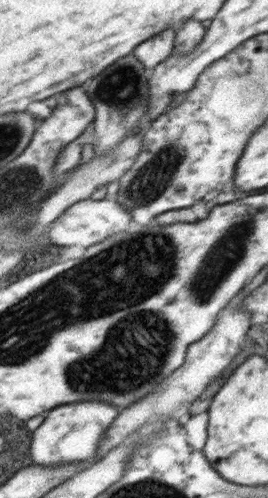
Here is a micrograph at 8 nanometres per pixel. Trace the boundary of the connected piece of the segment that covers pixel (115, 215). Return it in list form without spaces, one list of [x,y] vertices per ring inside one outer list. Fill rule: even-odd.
[[[88,198],[68,206],[68,209],[61,213],[56,221],[53,221],[49,230],[49,238],[52,243],[62,245],[62,247],[80,245],[86,249],[94,243],[106,241],[112,234],[127,236],[130,223],[132,223],[132,216],[129,211],[125,210],[116,200]]]

